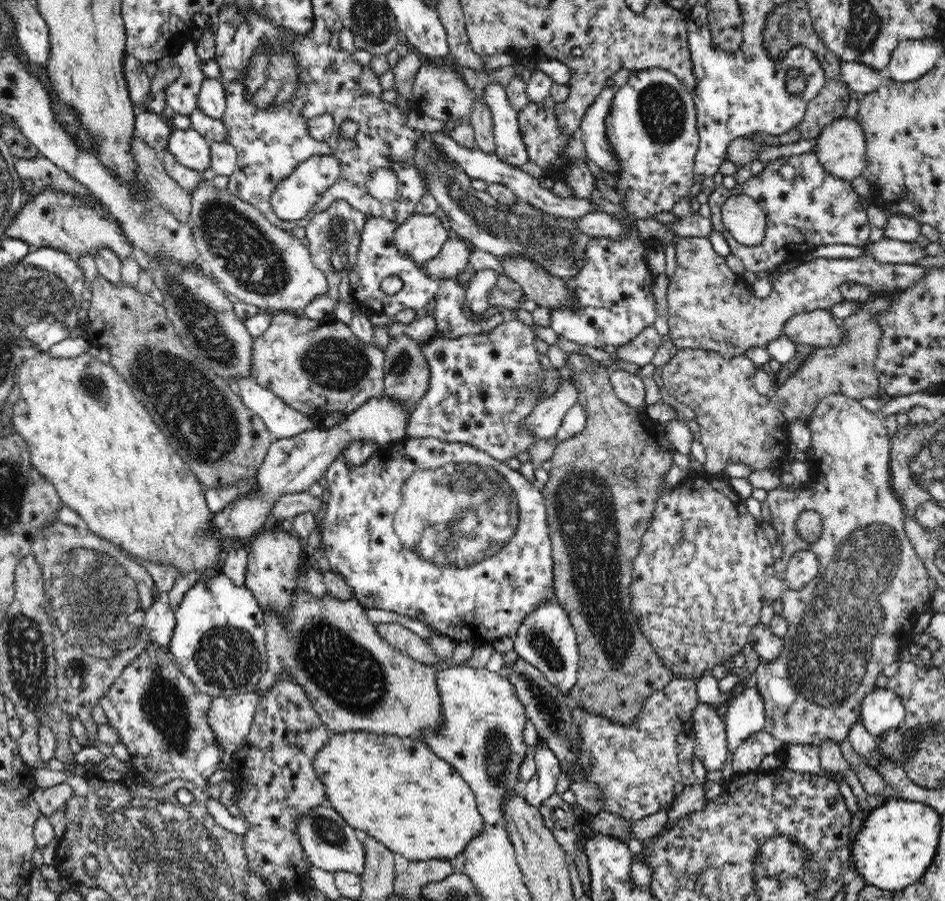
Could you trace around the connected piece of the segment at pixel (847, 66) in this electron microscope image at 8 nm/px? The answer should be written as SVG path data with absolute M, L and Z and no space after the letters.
M841 61L841 77L847 88L860 95L876 92L884 81L884 75L877 69L856 61Z

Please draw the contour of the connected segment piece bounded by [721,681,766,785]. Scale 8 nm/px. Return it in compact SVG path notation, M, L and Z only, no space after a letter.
M750 681L742 694L733 698L727 706L727 751L722 768L722 785L736 774L732 768L732 756L738 746L752 734L763 731L765 721L766 709L763 698L756 688L755 681Z

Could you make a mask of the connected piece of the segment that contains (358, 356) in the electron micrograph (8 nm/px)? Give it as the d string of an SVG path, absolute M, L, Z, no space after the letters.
M277 312L268 330L253 340L251 376L302 414L348 414L370 398L385 396L384 361L382 350L360 342L349 325L333 315L316 321L300 313Z

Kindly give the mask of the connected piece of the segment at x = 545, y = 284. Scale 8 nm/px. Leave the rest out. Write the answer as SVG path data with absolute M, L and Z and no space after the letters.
M506 256L498 258L498 261L506 276L514 279L525 296L537 302L538 307L554 310L574 304L574 293L568 289L564 280L552 276L530 258Z

